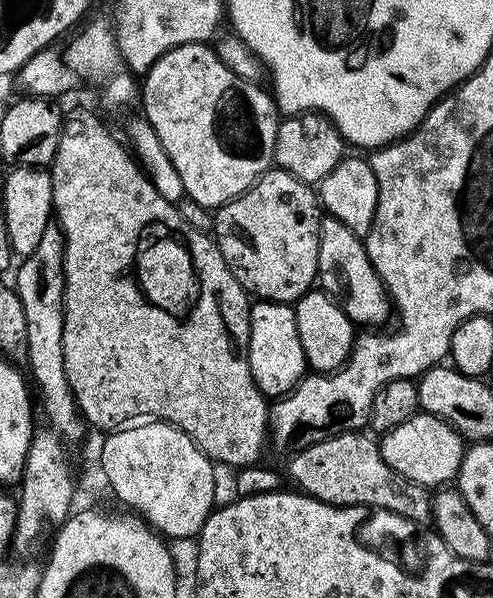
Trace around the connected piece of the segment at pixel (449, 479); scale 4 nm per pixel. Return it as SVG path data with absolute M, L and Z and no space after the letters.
M418 413L403 421L403 425L395 425L395 429L384 432L380 436L379 446L383 461L387 461L395 473L410 483L418 483L422 489L441 489L456 480L463 465L467 440L446 419Z

